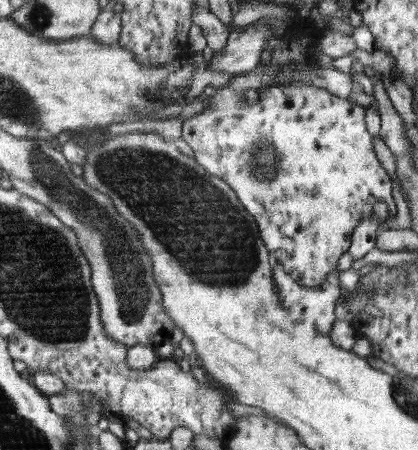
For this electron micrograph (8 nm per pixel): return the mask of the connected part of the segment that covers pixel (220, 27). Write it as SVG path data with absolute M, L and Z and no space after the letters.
M197 7L194 8L194 24L202 29L203 35L207 40L209 48L215 50L215 55L219 50L223 50L227 46L231 31L210 8Z

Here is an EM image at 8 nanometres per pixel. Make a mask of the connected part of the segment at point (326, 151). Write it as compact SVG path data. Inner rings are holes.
M289 40L281 41L272 50L272 58L268 65L260 64L251 72L235 75L227 84L218 89L214 97L208 97L209 104L205 110L184 121L182 138L194 151L200 166L203 166L209 174L225 180L233 188L246 210L256 218L261 238L266 243L267 249L274 253L277 262L283 265L287 274L290 274L303 286L315 287L322 286L327 277L339 268L340 258L351 249L357 225L362 221L362 218L371 217L377 202L385 204L389 217L395 216L396 207L393 204L393 200L391 200L391 182L389 182L382 162L376 153L374 138L371 136L371 126L367 126L367 122L364 121L364 108L361 105L357 105L352 97L342 98L335 96L329 92L329 89L323 87L314 85L295 86L295 84L278 85L274 83L274 80L278 78L280 68L296 66L296 64L302 64L302 62L307 62L305 52L303 50L291 50L291 42ZM248 90L259 92L257 103L245 103Z

